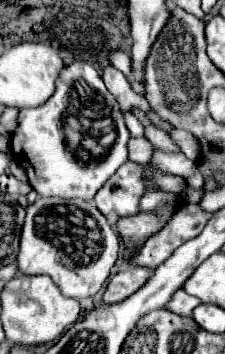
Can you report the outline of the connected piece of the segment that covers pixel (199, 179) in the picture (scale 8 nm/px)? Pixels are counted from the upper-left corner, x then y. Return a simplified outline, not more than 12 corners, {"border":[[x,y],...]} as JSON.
{"border":[[155,151],[153,169],[181,175],[201,189],[203,175],[183,153]]}

